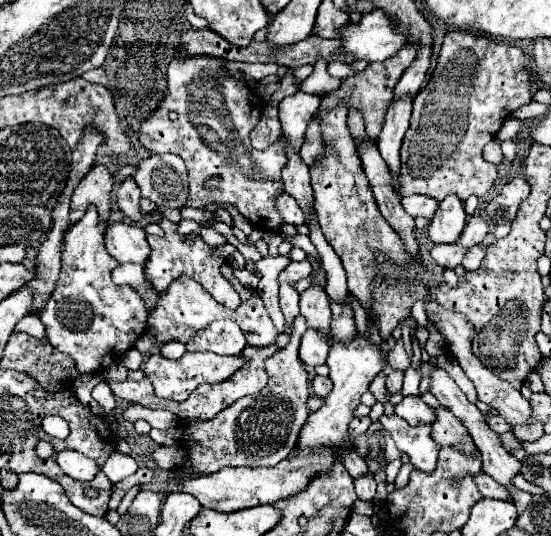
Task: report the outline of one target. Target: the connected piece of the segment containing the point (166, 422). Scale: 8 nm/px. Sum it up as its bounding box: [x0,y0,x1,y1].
[124,404,178,430]

